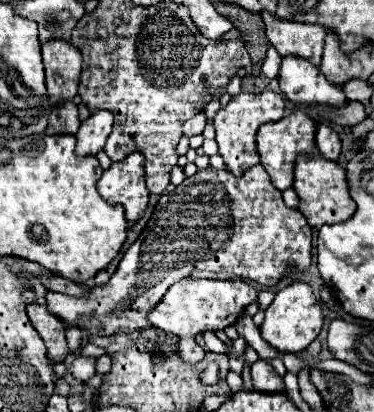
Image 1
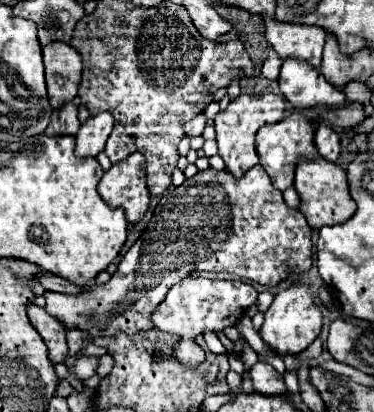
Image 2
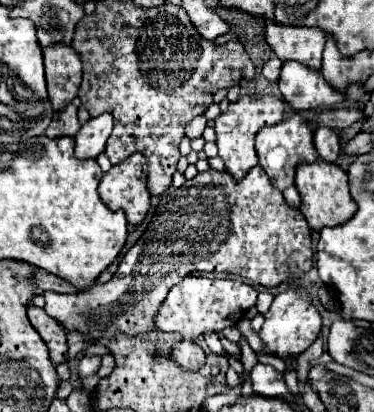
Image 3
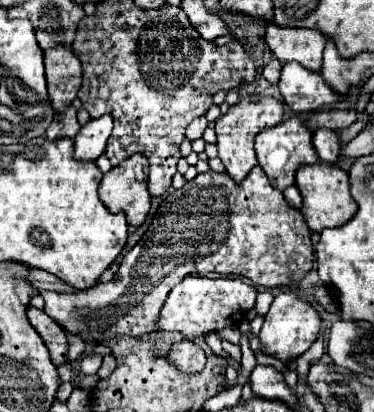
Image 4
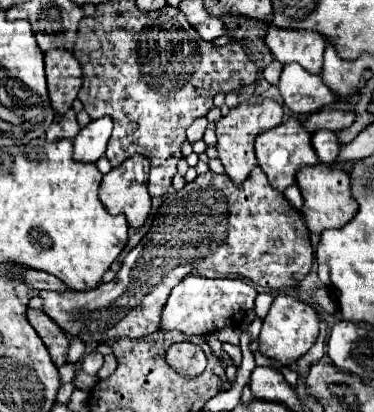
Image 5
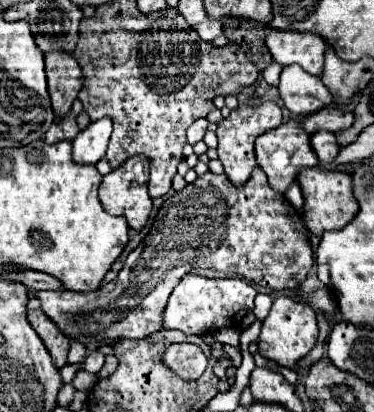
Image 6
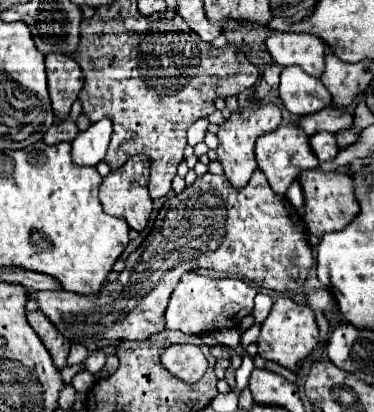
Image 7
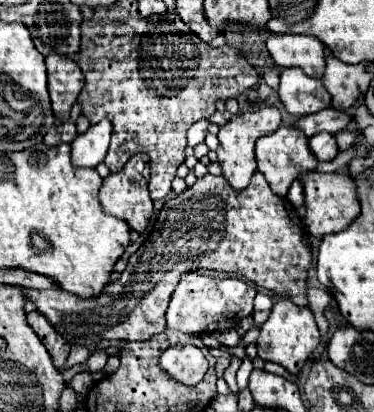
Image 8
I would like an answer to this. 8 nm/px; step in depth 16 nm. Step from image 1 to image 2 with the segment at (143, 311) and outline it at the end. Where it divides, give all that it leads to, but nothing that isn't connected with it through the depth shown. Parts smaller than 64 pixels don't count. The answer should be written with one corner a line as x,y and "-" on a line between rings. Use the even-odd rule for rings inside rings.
260,164
254,166
254,168
250,168
240,180
236,180
228,170
214,170
214,168
208,168
208,170
198,172
198,174
192,176
192,178
186,178
182,186
176,186
176,188
170,188
168,192
164,192
164,196
160,198
158,206
154,208
154,214
152,214
152,218
150,218
146,230
144,230
144,232
140,234
140,238
130,246
130,250
122,256
122,260
120,260
120,264
118,264
118,270
112,274
112,278
110,278
106,284
102,284
102,286
94,284
90,290
86,290
86,292
80,294
80,296
68,296
68,294
58,294
58,292
46,292
46,294
44,294
44,298
46,298
46,310
48,310
48,314
52,314
52,316
58,318
60,322
64,322
66,328
80,328
80,330
84,330
88,336
114,336
116,332
134,334
134,332
150,330
150,328
154,328
152,322
150,322
150,314
152,314
152,312
156,310
156,306
164,300
168,288
174,286
176,282
180,282
182,278
192,276
196,270
200,270
200,272
226,272
226,274
232,274
232,276
236,276
236,278
248,278
248,280
252,280
252,282
256,282
256,284
262,284
262,286
276,286
280,280
288,278
290,272
292,272
292,274
294,274
294,272
300,274
300,272
306,272
306,270
310,268
310,264
312,264
312,240
310,240
310,238
312,238
312,230
310,230
306,218
300,214
300,210
288,208
288,206
284,204
282,192
276,190
276,188
272,186
272,182
268,180
268,174
264,172
264,168
260,168

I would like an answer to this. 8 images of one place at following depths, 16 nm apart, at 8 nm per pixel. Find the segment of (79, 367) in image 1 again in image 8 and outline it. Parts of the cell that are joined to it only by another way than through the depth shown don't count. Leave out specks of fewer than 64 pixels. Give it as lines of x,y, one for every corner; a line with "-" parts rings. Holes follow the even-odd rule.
96,350
96,352
88,358
88,362
86,362
88,370
90,370
90,372
98,372
100,368
104,368
106,358
108,358
108,356
106,356
106,352
104,352
104,350
102,350
102,352
100,352
100,350

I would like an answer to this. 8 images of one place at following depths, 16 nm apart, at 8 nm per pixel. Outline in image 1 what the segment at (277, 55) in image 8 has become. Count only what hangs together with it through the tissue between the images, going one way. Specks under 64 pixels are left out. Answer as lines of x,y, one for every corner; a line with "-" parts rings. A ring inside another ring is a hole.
262,10
262,20
266,24
266,36
270,44
274,44
274,48
280,52
280,56
304,56
314,64
320,64
326,36
324,26
282,20
268,10

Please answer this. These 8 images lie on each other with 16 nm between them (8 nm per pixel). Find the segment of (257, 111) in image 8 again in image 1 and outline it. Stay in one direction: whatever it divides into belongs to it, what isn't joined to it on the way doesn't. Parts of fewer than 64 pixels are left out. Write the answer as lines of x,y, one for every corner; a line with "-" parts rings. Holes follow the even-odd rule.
264,90
260,94
240,92
230,98
230,102
216,112
214,126
216,126
216,142
218,142
218,154
224,158
226,168
234,176
242,176
248,168
256,166
260,162
260,154
256,148
256,132
264,122
280,120
284,116
284,96
272,90

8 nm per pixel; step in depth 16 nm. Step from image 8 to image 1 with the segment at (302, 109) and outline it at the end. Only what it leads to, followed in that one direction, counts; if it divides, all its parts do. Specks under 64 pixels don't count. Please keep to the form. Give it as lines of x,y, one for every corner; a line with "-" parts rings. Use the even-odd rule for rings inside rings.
284,56
278,82
286,98
296,104
326,104
336,108
346,104
342,86
328,82
320,68
306,58

